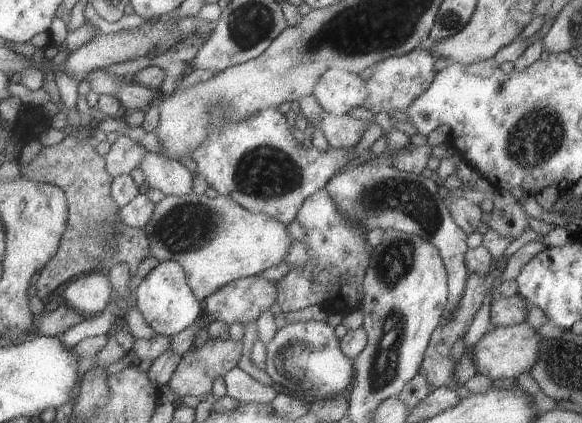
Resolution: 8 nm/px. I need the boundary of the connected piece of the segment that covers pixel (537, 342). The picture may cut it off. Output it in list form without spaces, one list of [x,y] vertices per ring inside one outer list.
[[[527,321],[514,326],[497,326],[495,330],[488,331],[473,349],[476,373],[489,375],[494,383],[499,378],[516,379],[524,371],[531,371],[536,366],[542,339],[545,338]]]

